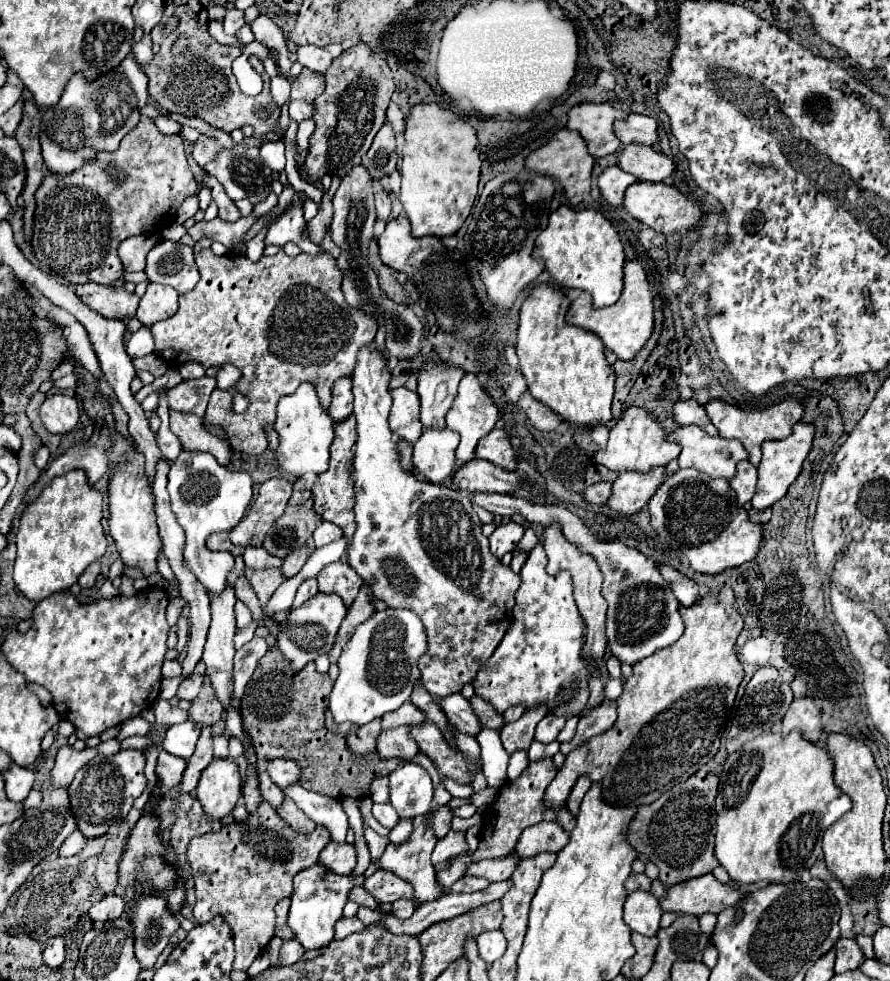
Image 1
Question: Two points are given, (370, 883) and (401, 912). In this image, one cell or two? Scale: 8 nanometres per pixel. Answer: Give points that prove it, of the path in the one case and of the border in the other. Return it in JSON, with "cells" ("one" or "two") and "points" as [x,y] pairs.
{"cells":"two","points":[[392,903],[402,899],[411,900],[411,902],[415,905],[416,909]]}

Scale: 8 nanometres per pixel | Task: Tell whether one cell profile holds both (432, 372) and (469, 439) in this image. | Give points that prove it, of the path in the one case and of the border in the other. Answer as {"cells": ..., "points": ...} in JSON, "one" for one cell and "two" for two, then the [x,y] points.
{"cells":"two","points":[[446,427],[447,414],[452,408],[456,393],[458,393],[459,384],[466,373]]}

